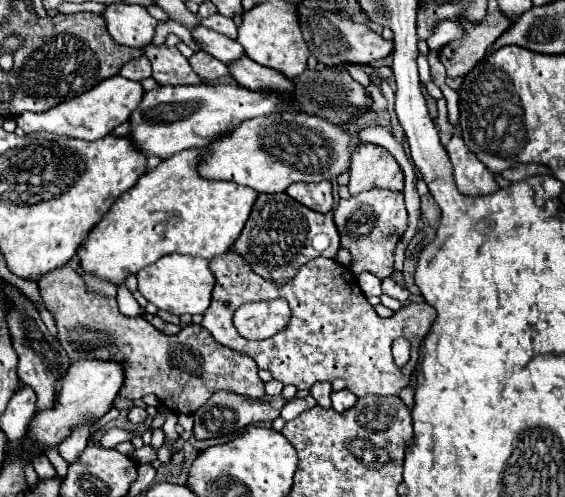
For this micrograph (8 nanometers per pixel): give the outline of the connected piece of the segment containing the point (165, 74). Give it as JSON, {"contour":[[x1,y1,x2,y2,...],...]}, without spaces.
{"contour":[[154,44,144,48,144,54,150,58,152,64,152,78,164,86,178,86,178,84,202,84,200,76,192,72,192,66,188,58,184,58,178,48,168,48,160,46,156,48]]}

